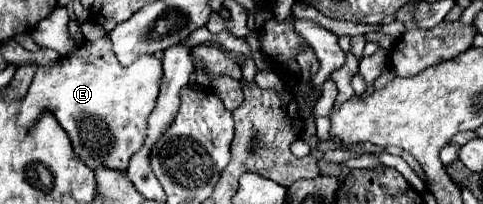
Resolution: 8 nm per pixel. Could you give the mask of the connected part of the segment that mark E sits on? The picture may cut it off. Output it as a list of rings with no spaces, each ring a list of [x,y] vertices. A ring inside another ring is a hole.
[[[103,35],[97,41],[87,41],[87,43],[79,45],[71,55],[61,57],[55,65],[49,65],[49,67],[39,65],[35,71],[35,77],[31,81],[31,87],[29,87],[27,95],[23,97],[17,121],[21,121],[21,125],[27,125],[23,121],[35,121],[39,117],[39,113],[49,109],[55,115],[55,119],[59,121],[59,125],[63,127],[63,131],[69,135],[75,155],[89,169],[95,171],[99,167],[105,167],[105,169],[115,169],[115,171],[125,173],[129,167],[131,155],[139,149],[139,145],[143,145],[143,137],[145,137],[145,129],[147,129],[145,119],[155,109],[161,77],[163,77],[161,59],[157,59],[151,53],[143,53],[131,65],[123,67],[111,49],[111,39],[107,35]]]

